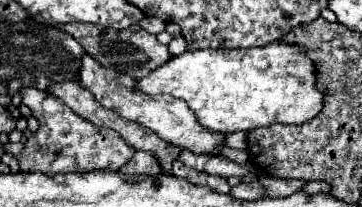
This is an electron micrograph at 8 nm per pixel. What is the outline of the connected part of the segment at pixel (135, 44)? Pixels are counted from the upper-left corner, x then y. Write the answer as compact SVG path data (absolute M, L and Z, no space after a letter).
M73 22L73 24L65 24L65 26L57 26L57 28L69 32L83 46L83 50L89 56L93 56L101 66L129 74L135 80L145 78L147 74L151 74L155 68L163 66L171 58L167 46L161 44L155 38L155 34L145 32L141 26L129 26L125 30L109 30L103 26L89 26L89 24L75 24Z

